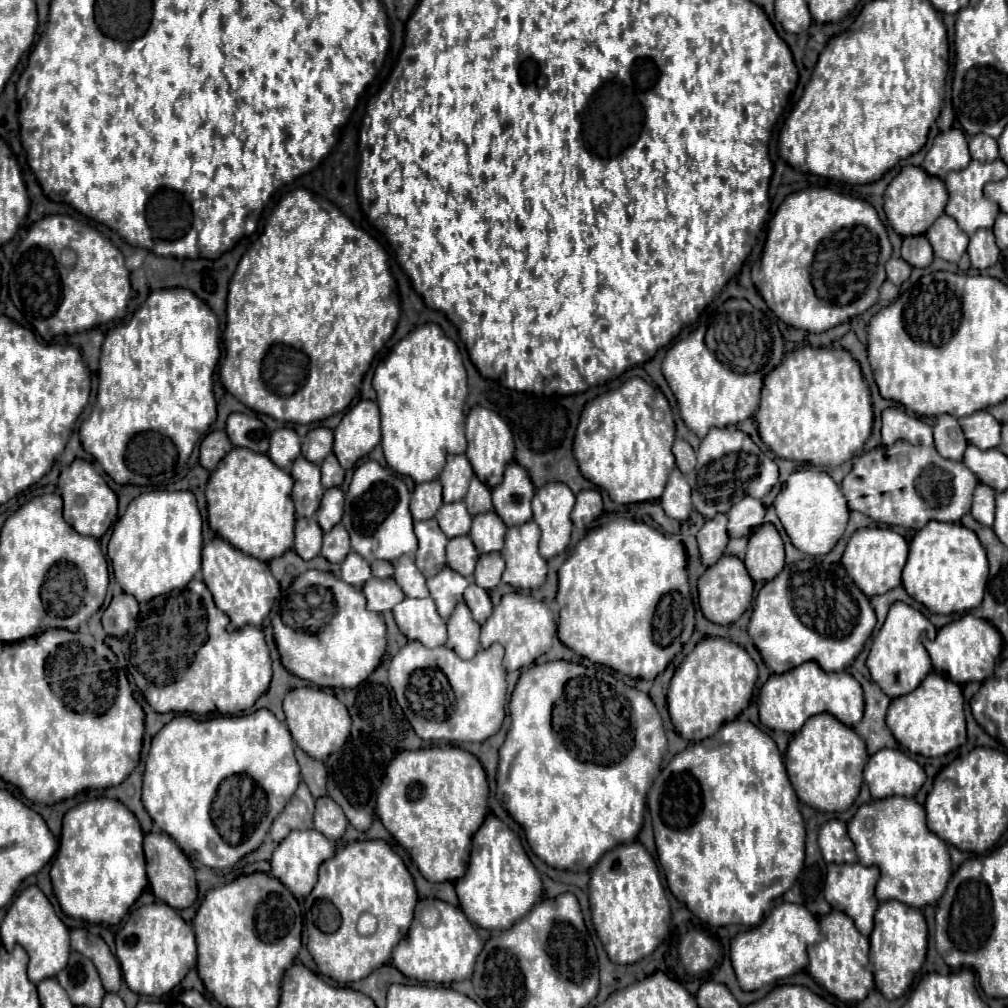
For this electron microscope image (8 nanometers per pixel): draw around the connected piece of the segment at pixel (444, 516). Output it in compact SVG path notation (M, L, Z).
M450 502L450 504L440 506L436 514L436 522L440 524L442 532L448 538L456 538L456 536L464 536L470 532L472 516L468 514L464 502Z

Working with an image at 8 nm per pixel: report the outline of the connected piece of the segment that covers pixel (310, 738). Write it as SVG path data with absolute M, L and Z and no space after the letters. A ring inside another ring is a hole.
M320 688L290 690L284 698L284 714L294 742L316 760L324 760L332 752L340 750L350 736L351 717L346 706L334 694Z

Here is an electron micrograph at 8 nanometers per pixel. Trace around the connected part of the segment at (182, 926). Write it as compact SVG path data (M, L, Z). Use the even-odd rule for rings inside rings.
M154 902L136 908L124 928L116 934L116 956L120 960L124 980L136 994L162 996L170 992L196 962L196 940L192 926L172 906Z

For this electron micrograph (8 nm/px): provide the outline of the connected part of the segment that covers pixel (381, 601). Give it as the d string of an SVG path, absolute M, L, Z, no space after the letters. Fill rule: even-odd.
M370 578L370 582L366 582L362 590L368 600L368 610L374 612L392 610L398 602L404 600L404 594L402 590L398 590L394 578Z

